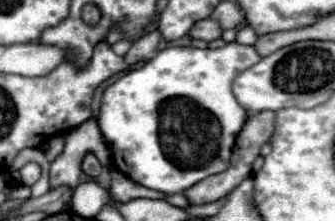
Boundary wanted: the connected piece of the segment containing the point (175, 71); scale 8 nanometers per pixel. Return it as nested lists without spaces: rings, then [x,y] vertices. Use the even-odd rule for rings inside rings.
[[[228,43],[220,49],[168,47],[158,51],[144,67],[122,75],[104,91],[98,115],[98,125],[112,149],[116,169],[148,189],[170,195],[182,193],[210,175],[224,173],[230,167],[236,135],[248,121],[248,111],[232,93],[232,81],[260,59],[262,57],[254,47],[240,43]],[[170,165],[178,167],[182,173],[170,173]]]

